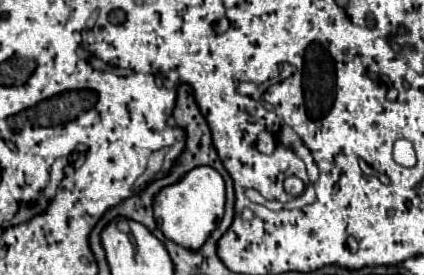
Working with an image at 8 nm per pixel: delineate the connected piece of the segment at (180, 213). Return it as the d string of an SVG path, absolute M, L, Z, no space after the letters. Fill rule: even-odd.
M210 167L192 169L182 181L176 185L164 187L154 203L154 217L164 237L182 245L184 249L198 251L210 233L216 229L218 219L224 215L226 205L226 185L222 175Z

